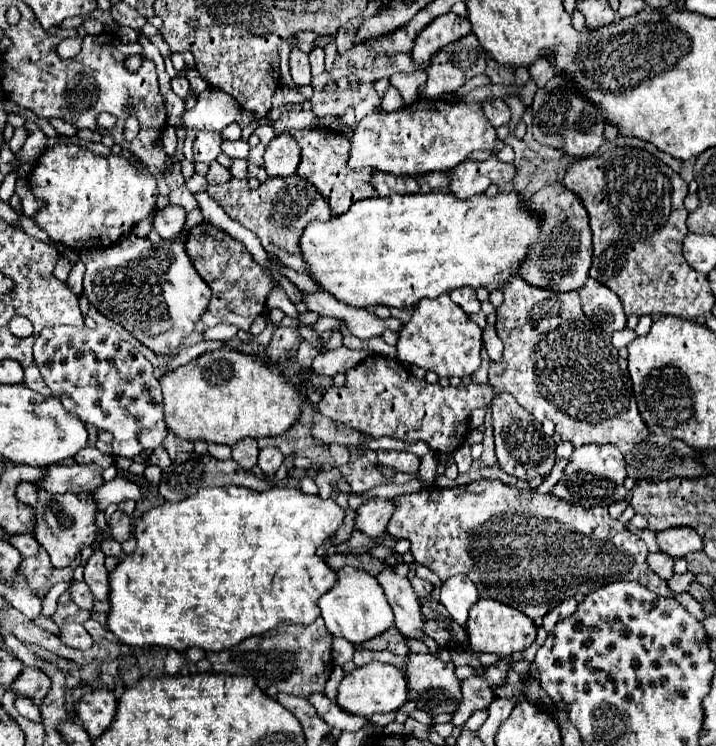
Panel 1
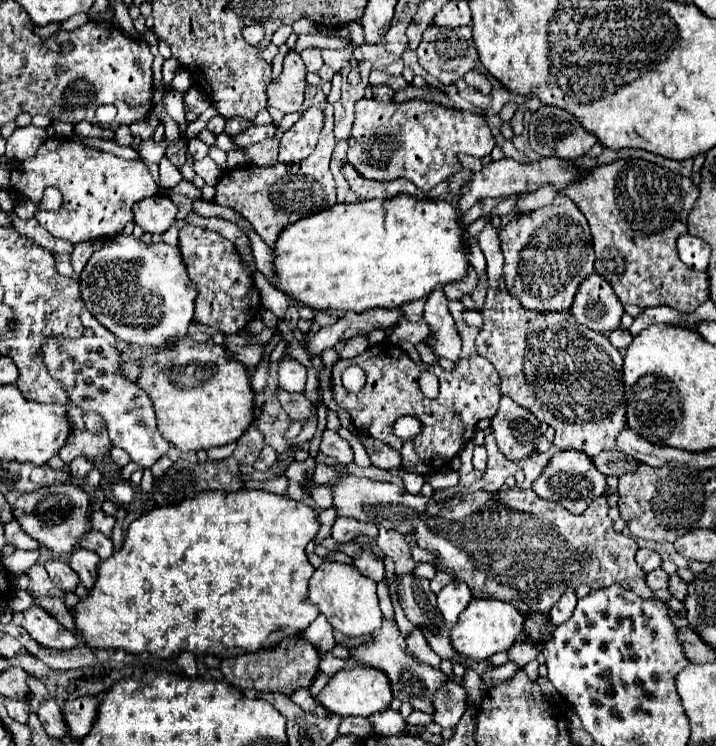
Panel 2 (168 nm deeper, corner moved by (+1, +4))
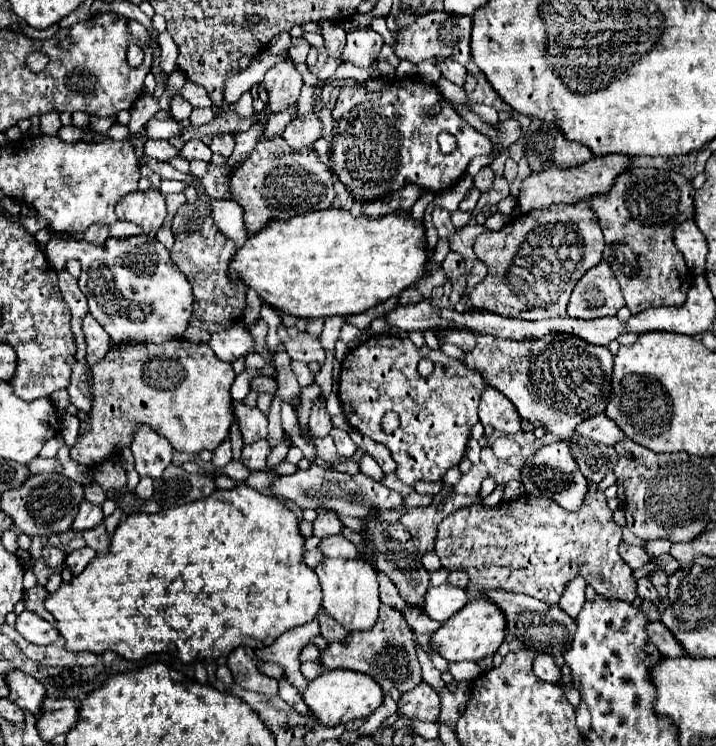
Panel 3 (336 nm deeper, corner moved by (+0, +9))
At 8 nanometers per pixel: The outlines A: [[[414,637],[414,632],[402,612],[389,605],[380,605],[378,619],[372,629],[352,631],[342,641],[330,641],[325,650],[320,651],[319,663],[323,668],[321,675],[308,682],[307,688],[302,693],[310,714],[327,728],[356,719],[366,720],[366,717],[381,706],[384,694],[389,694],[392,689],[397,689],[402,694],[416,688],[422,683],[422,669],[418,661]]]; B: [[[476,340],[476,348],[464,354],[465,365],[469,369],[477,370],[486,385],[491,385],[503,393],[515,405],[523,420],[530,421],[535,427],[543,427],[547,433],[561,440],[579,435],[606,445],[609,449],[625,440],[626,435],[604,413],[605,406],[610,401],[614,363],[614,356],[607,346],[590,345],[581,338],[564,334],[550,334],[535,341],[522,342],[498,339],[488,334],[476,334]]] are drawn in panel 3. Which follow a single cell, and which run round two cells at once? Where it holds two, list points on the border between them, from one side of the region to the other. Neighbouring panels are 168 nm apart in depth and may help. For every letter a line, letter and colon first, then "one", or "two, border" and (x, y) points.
A: two, border (323, 669), (346, 668), (368, 674), (384, 693)
B: two, border (603, 412), (598, 412), (585, 418), (575, 427), (576, 434)

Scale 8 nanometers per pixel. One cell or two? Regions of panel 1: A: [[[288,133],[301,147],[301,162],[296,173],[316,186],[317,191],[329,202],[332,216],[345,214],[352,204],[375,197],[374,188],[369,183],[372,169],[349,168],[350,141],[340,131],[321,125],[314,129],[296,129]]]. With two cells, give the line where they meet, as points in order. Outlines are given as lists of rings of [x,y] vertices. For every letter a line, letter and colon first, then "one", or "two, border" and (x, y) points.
A: one

